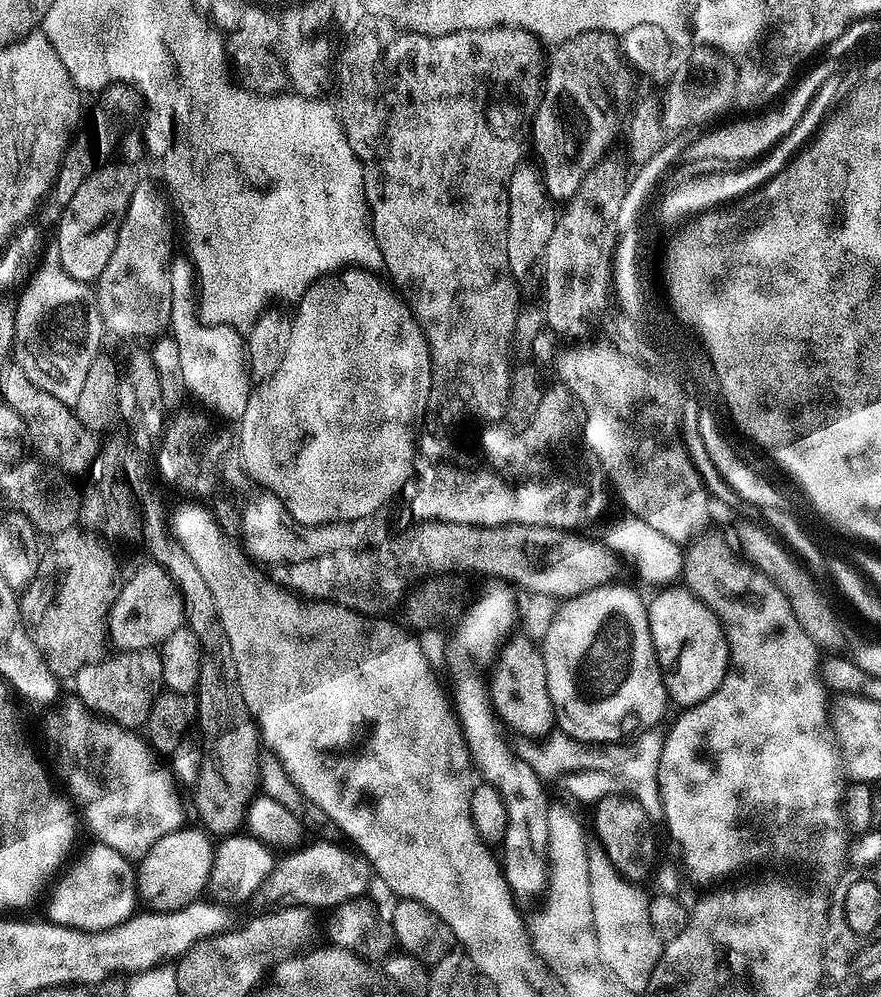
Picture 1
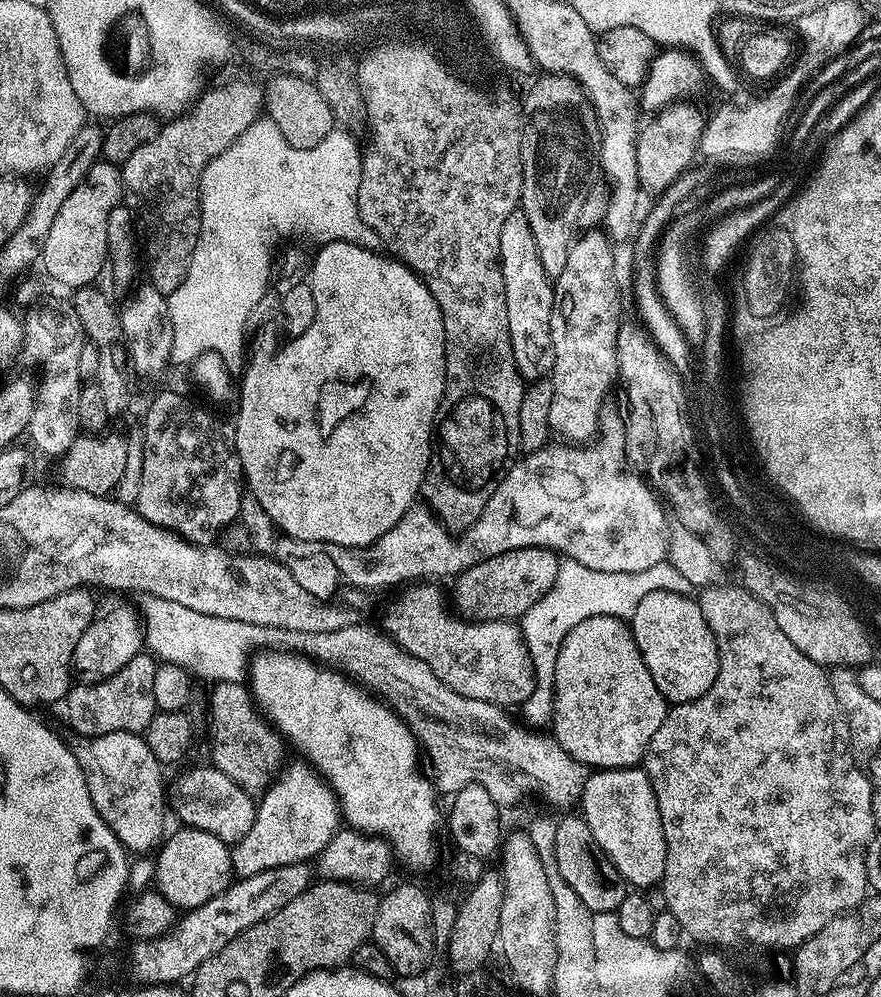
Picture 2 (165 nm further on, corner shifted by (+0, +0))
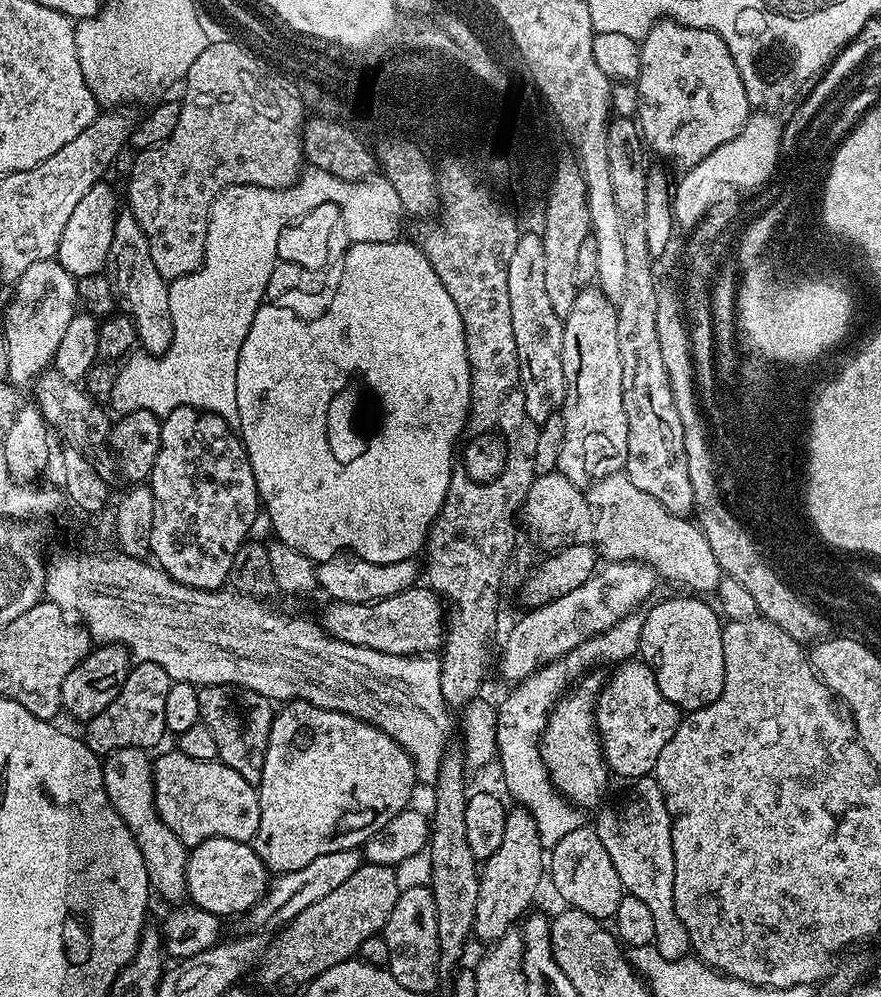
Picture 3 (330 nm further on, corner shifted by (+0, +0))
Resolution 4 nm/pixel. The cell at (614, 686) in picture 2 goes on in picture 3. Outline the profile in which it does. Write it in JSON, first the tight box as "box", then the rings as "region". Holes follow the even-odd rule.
{"box":[596,658,682,778],"region":[[[628,658],[620,664],[612,672],[612,677],[609,680],[603,681],[600,689],[600,695],[596,698],[596,733],[600,736],[600,746],[604,749],[604,762],[608,765],[609,773],[620,776],[632,776],[631,778],[639,778],[644,776],[652,776],[656,771],[656,763],[658,762],[658,754],[662,754],[662,746],[666,746],[666,742],[670,742],[670,738],[674,738],[674,730],[678,730],[682,719],[681,709],[677,708],[674,702],[670,702],[666,698],[666,694],[662,694],[662,690],[658,690],[658,682],[654,678],[652,668],[649,664],[645,664],[643,659]]]}

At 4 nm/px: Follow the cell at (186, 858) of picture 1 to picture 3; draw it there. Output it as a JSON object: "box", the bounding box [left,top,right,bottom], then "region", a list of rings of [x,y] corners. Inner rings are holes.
{"box":[186,838,270,918],"region":[[[230,838],[203,840],[189,851],[186,862],[188,900],[221,918],[247,914],[268,889],[270,873],[251,843]]]}

